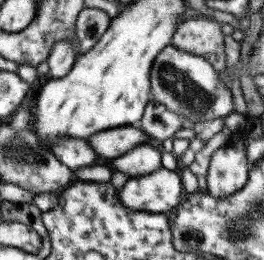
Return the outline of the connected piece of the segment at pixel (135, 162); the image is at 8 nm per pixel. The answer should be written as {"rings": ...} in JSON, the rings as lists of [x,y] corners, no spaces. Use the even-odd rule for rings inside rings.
{"rings":[[[149,143],[137,144],[117,158],[111,159],[113,172],[120,171],[129,177],[143,176],[161,167],[160,154]]]}

